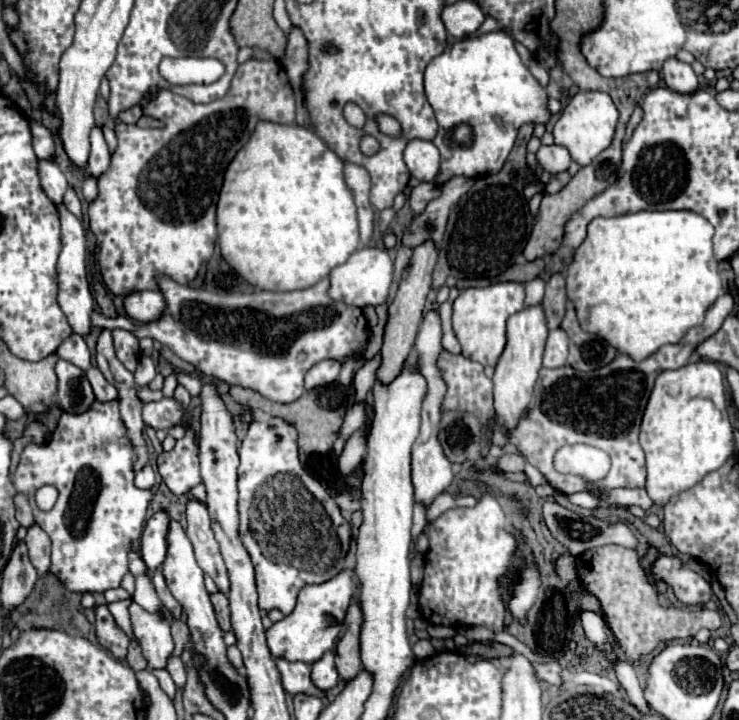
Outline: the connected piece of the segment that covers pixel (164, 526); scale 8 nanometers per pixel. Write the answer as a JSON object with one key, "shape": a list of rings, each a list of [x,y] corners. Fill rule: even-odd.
{"shape":[[[160,510],[152,514],[142,532],[142,558],[146,566],[152,570],[160,568],[166,558],[168,528],[170,528],[170,514],[166,510]]]}

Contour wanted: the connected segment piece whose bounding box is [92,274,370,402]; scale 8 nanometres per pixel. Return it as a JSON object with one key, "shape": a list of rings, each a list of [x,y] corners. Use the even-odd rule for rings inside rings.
{"shape":[[[162,274],[156,276],[156,284],[166,302],[162,318],[138,325],[127,316],[108,318],[94,312],[94,326],[124,329],[138,338],[154,338],[192,364],[200,374],[230,386],[256,390],[272,402],[298,400],[306,392],[302,386],[306,370],[322,360],[346,362],[348,358],[362,356],[370,338],[362,308],[336,302],[328,296],[330,278],[294,292],[254,290],[214,294],[178,284]]]}

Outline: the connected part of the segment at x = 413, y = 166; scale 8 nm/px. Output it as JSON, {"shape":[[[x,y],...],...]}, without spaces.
{"shape":[[[410,140],[404,150],[404,162],[418,182],[434,182],[440,170],[440,152],[434,142]]]}

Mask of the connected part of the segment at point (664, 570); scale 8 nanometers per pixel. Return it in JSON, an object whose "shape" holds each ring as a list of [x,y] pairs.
{"shape":[[[660,554],[652,568],[652,580],[672,586],[676,598],[684,604],[706,604],[712,598],[710,584],[700,574],[684,568],[678,556]]]}

